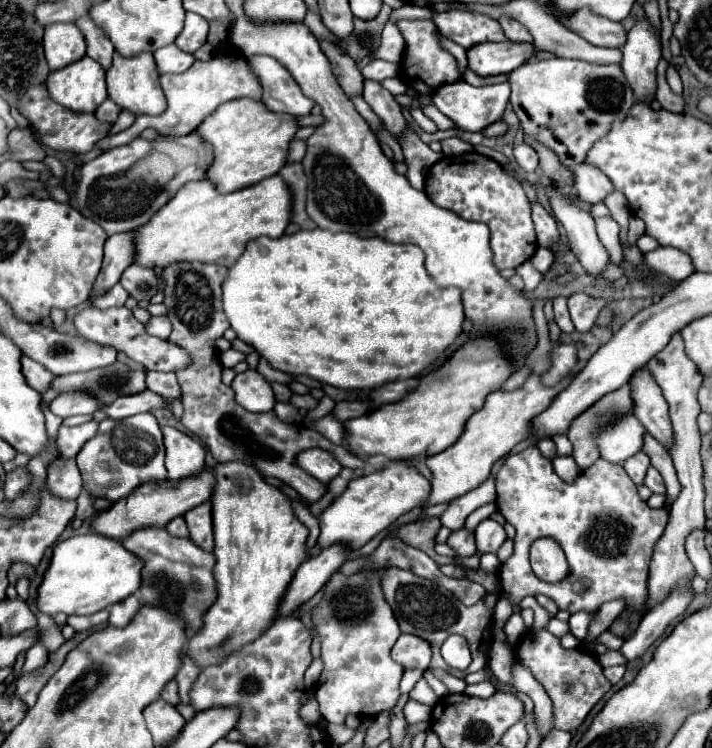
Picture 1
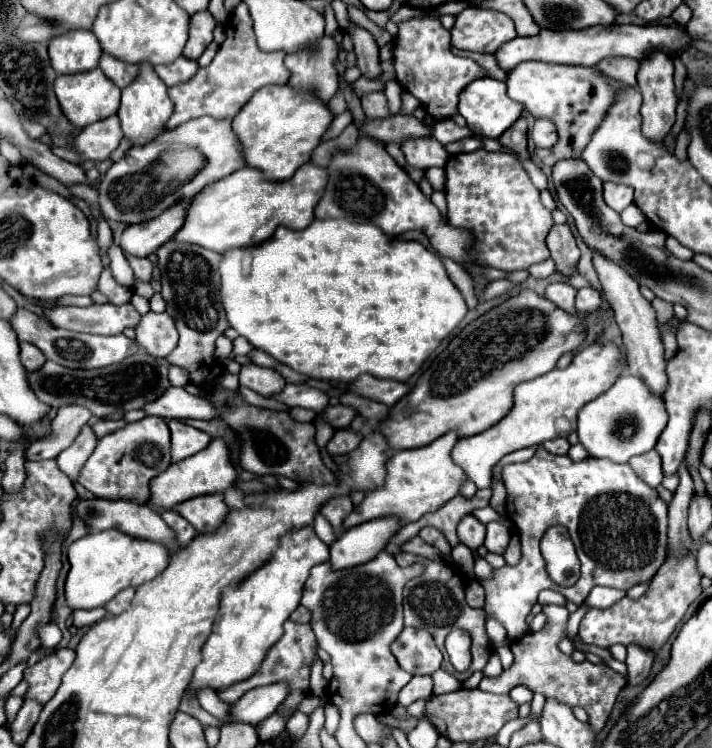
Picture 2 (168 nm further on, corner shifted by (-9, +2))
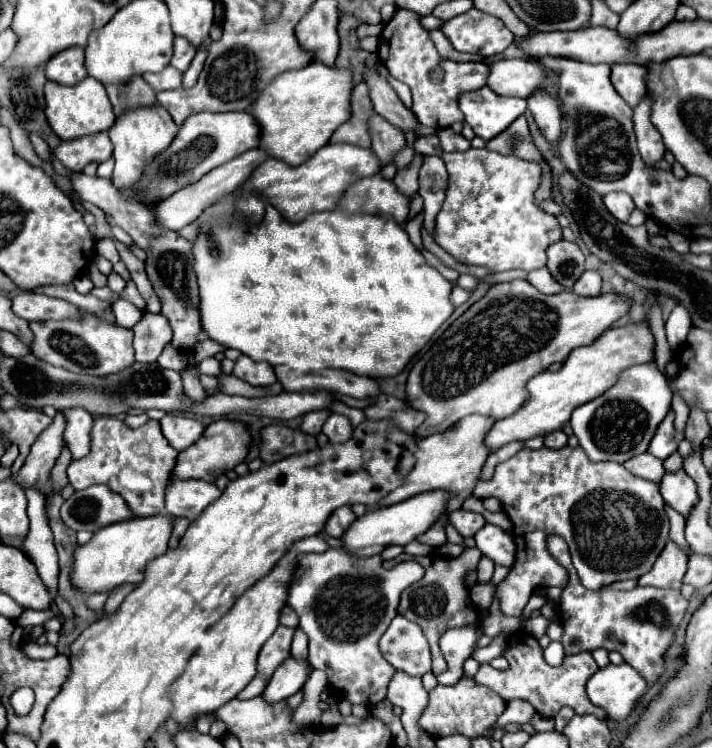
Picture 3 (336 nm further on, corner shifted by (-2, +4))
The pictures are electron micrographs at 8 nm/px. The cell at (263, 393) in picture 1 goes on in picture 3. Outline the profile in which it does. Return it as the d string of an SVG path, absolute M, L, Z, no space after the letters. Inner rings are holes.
M239 356L239 360L235 362L233 374L237 378L249 382L251 386L269 386L269 384L277 382L271 364L267 364L267 362L253 362L247 356Z

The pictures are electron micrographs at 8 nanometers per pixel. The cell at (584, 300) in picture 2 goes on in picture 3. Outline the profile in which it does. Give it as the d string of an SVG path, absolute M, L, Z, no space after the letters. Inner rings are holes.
M585 272L573 286L573 292L579 296L595 296L601 294L601 276L597 272Z

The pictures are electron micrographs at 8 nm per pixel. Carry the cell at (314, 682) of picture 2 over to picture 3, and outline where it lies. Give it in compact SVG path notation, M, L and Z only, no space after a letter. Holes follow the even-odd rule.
M301 628L295 630L295 636L293 636L293 650L291 650L291 654L293 654L295 658L305 658L305 656L307 656L307 636L303 634Z

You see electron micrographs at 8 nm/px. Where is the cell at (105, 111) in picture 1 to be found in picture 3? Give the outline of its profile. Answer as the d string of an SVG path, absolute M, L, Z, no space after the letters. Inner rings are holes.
M99 132L95 136L85 136L81 140L69 140L61 142L59 148L55 148L55 158L61 160L63 166L67 166L73 172L83 172L83 168L89 162L105 162L113 154L113 144L109 140L107 132Z

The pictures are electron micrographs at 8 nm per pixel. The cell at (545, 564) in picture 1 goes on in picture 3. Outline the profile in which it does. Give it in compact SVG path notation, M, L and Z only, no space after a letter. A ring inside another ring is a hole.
M551 536L549 550L555 560L569 572L569 584L563 588L561 602L557 604L559 622L563 626L561 644L565 654L569 656L579 652L593 652L597 648L605 648L609 652L617 650L623 660L645 678L649 686L655 684L665 672L665 654L671 648L675 632L687 612L687 600L681 596L681 592L659 590L651 586L637 586L627 592L611 590L609 586L601 590L587 590L577 578L569 548L563 538Z

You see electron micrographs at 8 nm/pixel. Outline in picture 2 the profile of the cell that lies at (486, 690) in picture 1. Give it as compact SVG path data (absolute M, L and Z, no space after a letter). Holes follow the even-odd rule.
M546 604L546 606L542 606L542 612L548 618L546 626L538 632L528 632L526 636L516 640L512 644L514 664L508 670L504 670L498 678L484 676L478 688L484 692L492 692L492 694L508 694L514 686L524 684L532 692L540 692L544 696L554 696L554 698L562 700L564 704L568 704L570 708L574 708L574 706L584 708L588 712L588 718L590 718L590 728L594 732L600 732L610 716L610 710L616 702L618 692L626 686L626 678L608 666L598 666L598 664L592 664L588 660L574 662L572 656L562 654L558 644L560 644L560 640L566 638L568 610L564 606Z

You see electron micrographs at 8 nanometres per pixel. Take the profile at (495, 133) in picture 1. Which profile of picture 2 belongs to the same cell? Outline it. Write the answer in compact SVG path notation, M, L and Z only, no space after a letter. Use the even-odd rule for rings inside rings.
M518 118L500 138L498 138L498 142L502 144L502 146L506 146L506 148L510 148L510 150L514 150L514 152L518 152L518 154L522 154L522 156L526 156L528 158L528 150L526 150L526 120L524 118Z

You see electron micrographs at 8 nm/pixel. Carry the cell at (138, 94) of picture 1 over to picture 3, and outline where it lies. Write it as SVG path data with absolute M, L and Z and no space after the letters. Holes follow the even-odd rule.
M155 106L155 110L131 110L131 114L123 114L113 128L109 130L109 138L113 142L113 158L115 158L115 172L113 172L113 186L117 190L129 188L135 182L141 180L145 168L149 162L153 162L155 156L159 156L167 146L171 146L173 138L177 136L177 126L173 118L165 112L163 106Z

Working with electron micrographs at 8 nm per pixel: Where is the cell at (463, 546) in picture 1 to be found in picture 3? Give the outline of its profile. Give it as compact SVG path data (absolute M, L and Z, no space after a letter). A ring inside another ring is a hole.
M453 510L449 512L449 522L457 528L457 532L467 538L467 536L475 536L477 530L481 530L485 526L485 518L477 512L469 512L469 510Z

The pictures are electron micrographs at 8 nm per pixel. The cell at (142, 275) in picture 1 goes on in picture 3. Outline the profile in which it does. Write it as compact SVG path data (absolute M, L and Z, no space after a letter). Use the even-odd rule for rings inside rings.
M99 240L97 242L97 252L101 256L105 256L111 264L117 264L119 256L117 256L117 248L115 248L115 242L113 240Z

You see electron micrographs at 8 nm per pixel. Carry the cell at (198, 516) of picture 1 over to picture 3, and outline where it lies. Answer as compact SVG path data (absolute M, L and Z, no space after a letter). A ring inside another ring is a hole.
M171 480L165 492L165 512L195 520L213 500L221 496L221 490L205 480Z

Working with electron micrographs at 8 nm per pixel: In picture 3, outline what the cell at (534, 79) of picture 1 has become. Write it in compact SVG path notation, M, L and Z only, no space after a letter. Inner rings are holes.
M503 58L491 64L487 86L499 96L527 98L539 84L545 84L545 88L557 98L557 86L553 80L555 78L547 76L535 60Z

